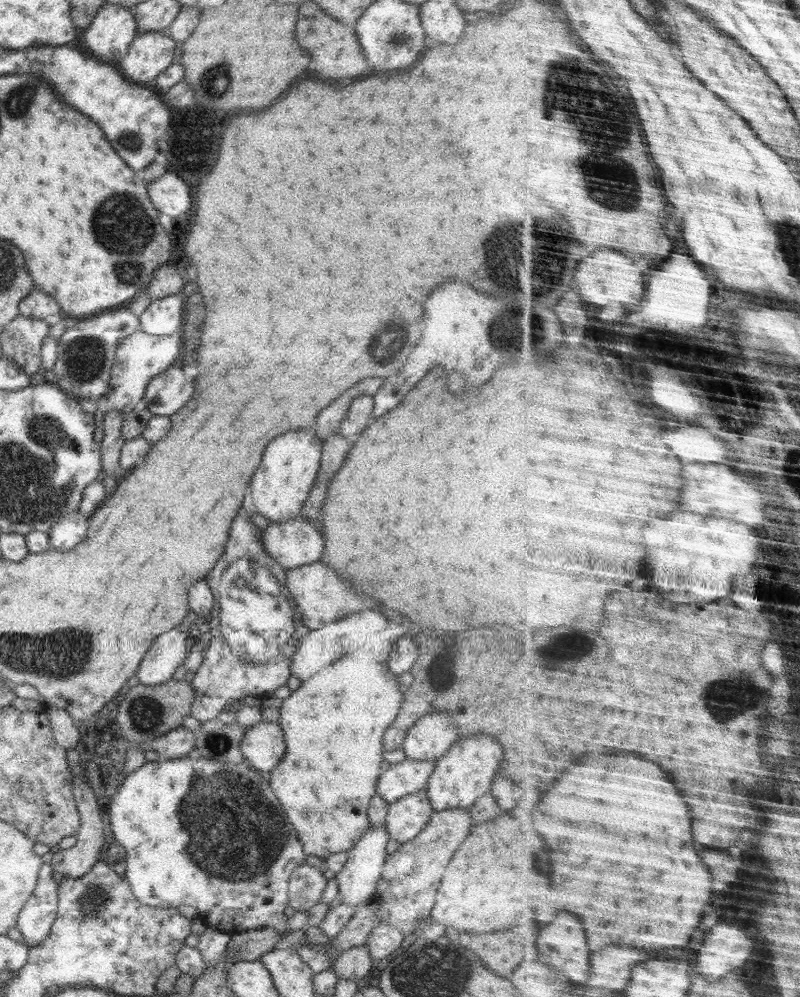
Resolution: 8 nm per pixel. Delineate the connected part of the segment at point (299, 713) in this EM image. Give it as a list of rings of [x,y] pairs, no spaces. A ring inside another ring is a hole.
[[[356,652],[324,666],[283,700],[279,708],[279,724],[284,731],[286,752],[280,764],[267,776],[307,855],[324,860],[331,854],[348,852],[369,829],[368,806],[376,794],[380,764],[384,760],[383,734],[396,721],[406,689],[400,676],[391,672],[386,664],[378,662],[374,654]]]

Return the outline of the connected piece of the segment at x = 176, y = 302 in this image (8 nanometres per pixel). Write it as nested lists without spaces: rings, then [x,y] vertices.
[[[169,293],[154,299],[139,315],[141,330],[156,336],[171,335],[184,331],[184,300],[182,294]]]

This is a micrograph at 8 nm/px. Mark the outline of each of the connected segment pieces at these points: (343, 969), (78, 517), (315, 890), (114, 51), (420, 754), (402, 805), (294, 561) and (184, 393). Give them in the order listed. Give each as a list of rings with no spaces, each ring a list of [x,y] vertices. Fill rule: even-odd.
[[[366,944],[342,951],[330,966],[338,978],[359,981],[364,978],[374,965]]]
[[[76,509],[58,519],[47,532],[50,535],[50,548],[66,551],[82,542],[89,527],[89,517]]]
[[[306,862],[298,865],[289,878],[289,900],[296,911],[308,911],[322,900],[328,880],[324,873]]]
[[[105,1],[81,35],[91,58],[104,63],[120,62],[137,35],[136,19],[129,7]]]
[[[430,713],[410,726],[403,742],[406,758],[436,762],[458,736],[457,723],[446,713]]]
[[[425,788],[389,805],[385,825],[392,840],[405,843],[424,830],[434,811],[428,798]]]
[[[297,515],[284,522],[269,524],[261,530],[262,545],[284,567],[299,567],[320,561],[326,544],[320,521],[312,523],[308,517]]]
[[[178,363],[150,380],[145,392],[145,397],[148,398],[146,407],[152,411],[153,415],[170,416],[179,411],[186,402],[192,400],[194,388],[196,388],[195,378],[186,376],[182,370],[181,363]]]

